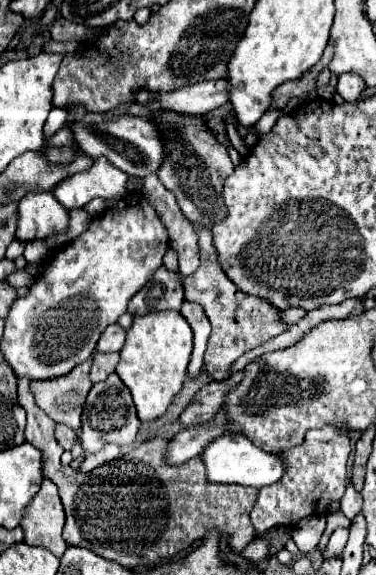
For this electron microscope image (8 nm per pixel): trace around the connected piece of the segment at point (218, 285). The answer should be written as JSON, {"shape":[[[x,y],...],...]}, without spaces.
{"shape":[[[203,227],[203,231],[197,231],[199,235],[199,251],[201,251],[201,265],[195,271],[195,275],[185,277],[185,299],[197,301],[203,305],[209,321],[211,321],[211,337],[205,351],[205,369],[211,373],[215,381],[223,381],[229,377],[229,369],[237,357],[243,353],[259,347],[267,339],[279,335],[287,329],[285,323],[281,323],[281,311],[273,305],[265,303],[263,299],[251,297],[241,293],[235,283],[227,279],[227,275],[221,271],[217,261],[217,251],[213,245],[211,229]]]}

